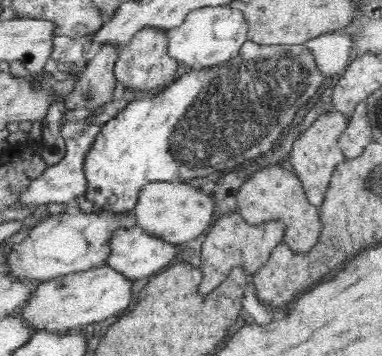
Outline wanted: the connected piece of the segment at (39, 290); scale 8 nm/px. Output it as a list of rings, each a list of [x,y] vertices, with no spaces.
[[[107,265],[54,277],[38,284],[18,314],[27,328],[34,332],[47,330],[54,334],[66,334],[68,330],[120,315],[122,310],[130,306],[132,281]]]

